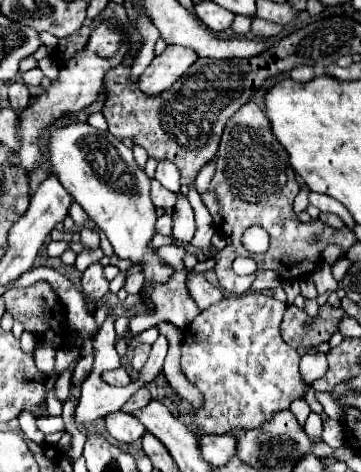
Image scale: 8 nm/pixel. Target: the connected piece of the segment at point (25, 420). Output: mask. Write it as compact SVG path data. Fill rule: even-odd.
M22 413L20 415L20 427L24 431L24 435L34 441L34 443L44 443L44 433L38 431L36 427L36 419L30 415L30 413Z

